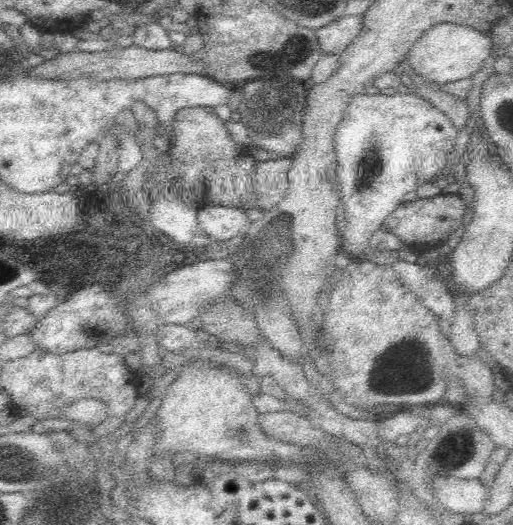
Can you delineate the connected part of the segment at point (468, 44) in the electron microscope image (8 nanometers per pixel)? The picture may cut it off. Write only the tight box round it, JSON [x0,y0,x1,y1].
[405,23,492,86]

